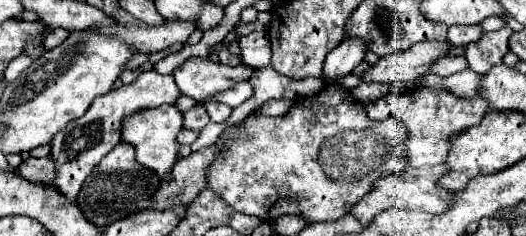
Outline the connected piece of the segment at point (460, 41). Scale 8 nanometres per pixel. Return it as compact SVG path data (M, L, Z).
M453 25L449 27L447 39L451 41L451 45L469 45L477 41L481 35L483 35L483 29L479 25Z

